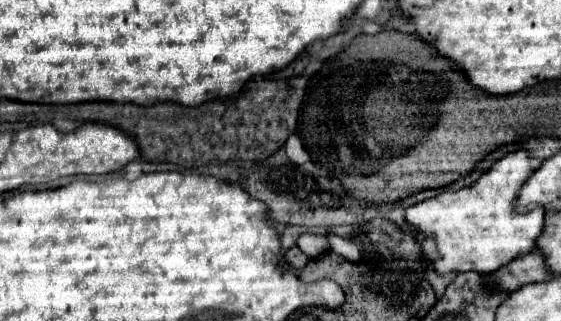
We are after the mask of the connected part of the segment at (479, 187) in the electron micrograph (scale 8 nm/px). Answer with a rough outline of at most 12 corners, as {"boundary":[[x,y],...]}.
{"boundary":[[526,151],[406,209],[436,273],[494,273],[532,251],[544,209],[514,213]]}

